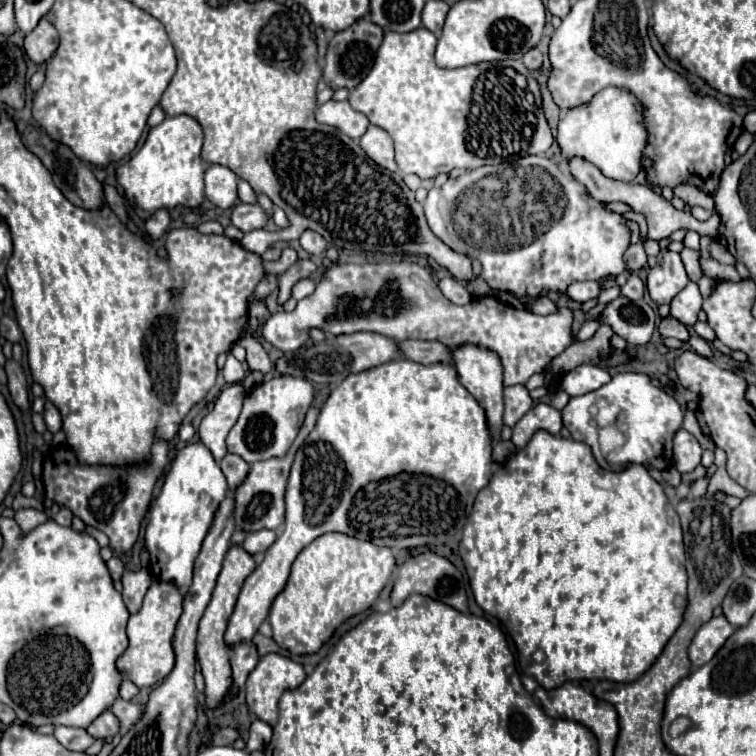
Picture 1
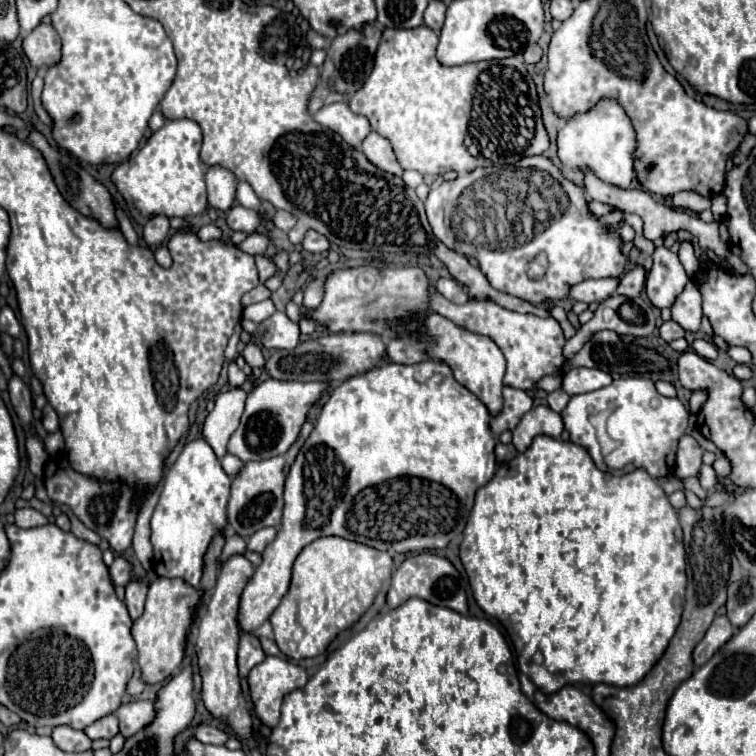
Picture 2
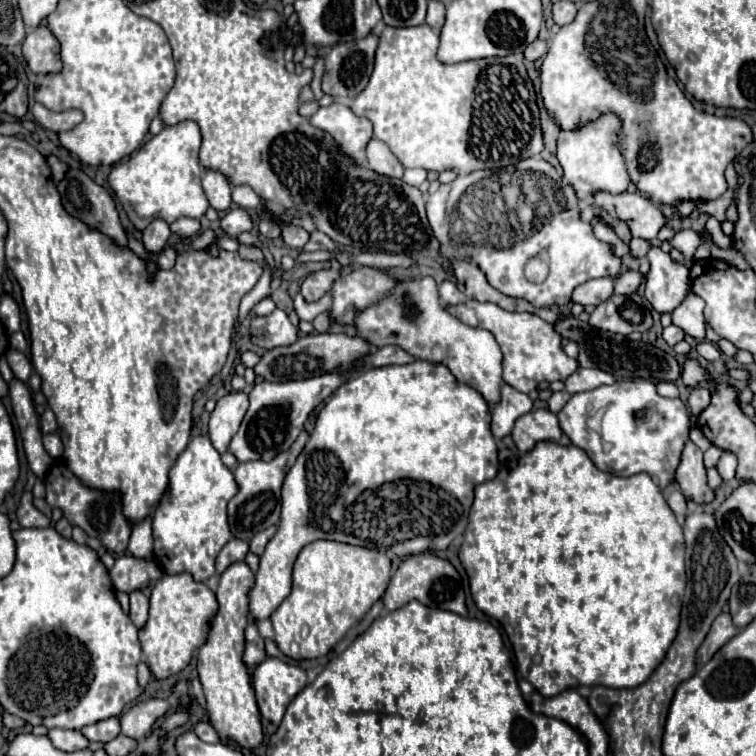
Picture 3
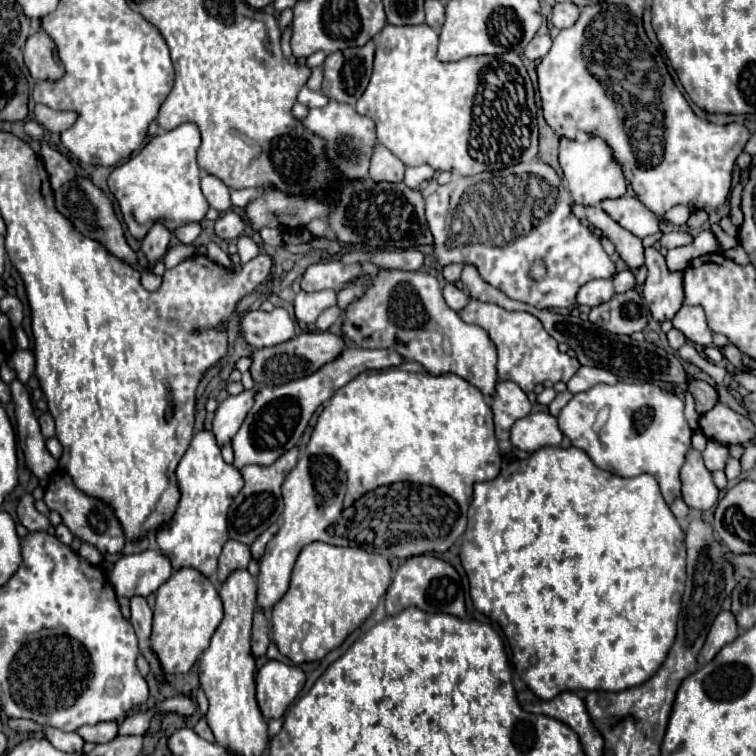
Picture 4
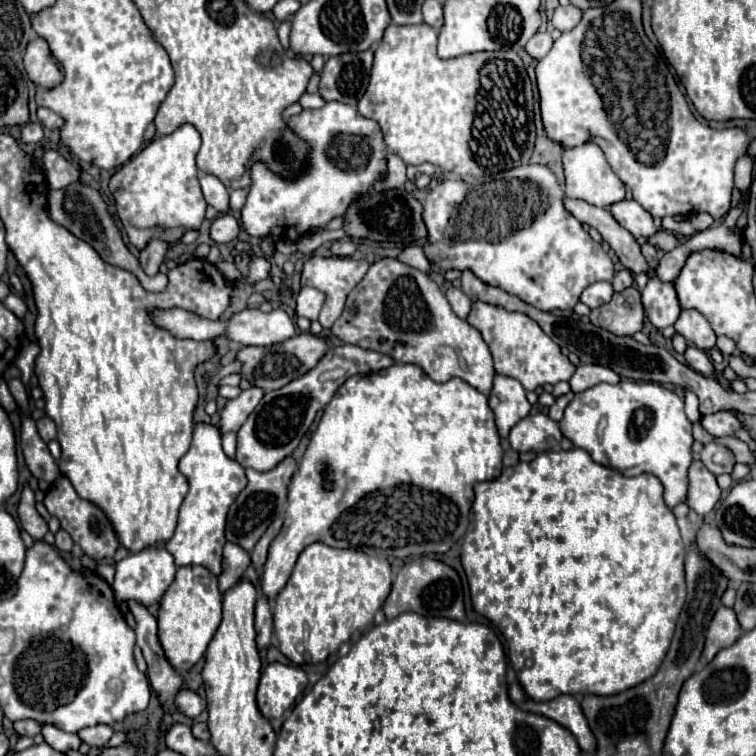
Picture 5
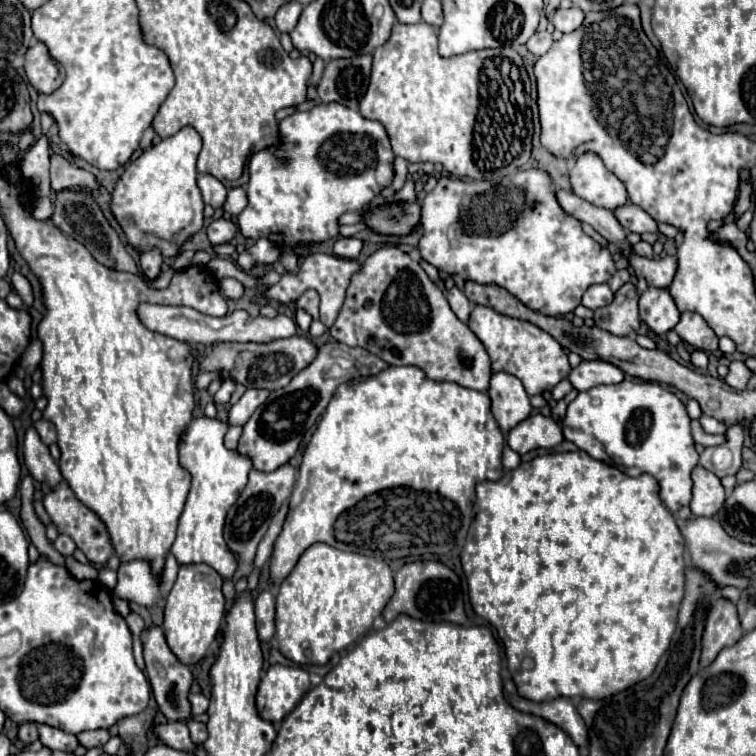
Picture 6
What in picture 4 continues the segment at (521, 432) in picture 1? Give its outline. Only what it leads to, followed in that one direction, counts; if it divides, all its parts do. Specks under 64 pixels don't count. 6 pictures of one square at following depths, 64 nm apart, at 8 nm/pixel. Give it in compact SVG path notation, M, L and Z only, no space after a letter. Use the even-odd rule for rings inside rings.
M534 412L516 420L510 440L518 450L536 452L546 446L558 446L562 442L562 432L554 416L548 412Z

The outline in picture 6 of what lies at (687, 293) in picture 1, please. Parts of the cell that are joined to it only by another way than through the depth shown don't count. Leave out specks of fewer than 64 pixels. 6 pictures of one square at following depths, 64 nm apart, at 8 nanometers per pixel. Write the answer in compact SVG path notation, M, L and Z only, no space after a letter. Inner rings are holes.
M684 312L678 326L674 328L682 342L694 346L696 350L704 352L716 352L718 350L718 336L704 324L704 318L694 312Z

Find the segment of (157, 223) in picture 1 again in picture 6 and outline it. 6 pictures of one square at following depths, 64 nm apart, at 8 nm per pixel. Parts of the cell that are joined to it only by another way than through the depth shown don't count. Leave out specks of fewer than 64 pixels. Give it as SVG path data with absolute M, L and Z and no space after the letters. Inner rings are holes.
M156 248L144 252L142 258L140 258L140 268L142 268L144 276L150 278L150 280L158 278L158 274L160 274L160 266L162 266L162 260L164 260L164 258L162 258L160 250L156 250Z

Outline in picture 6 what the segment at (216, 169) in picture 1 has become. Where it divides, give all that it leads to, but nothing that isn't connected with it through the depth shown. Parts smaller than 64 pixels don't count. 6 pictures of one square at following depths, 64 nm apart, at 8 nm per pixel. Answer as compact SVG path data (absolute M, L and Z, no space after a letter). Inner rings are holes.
M200 174L198 176L198 188L200 188L206 204L210 204L212 208L222 208L224 200L226 200L226 188L220 180L216 180L210 174Z

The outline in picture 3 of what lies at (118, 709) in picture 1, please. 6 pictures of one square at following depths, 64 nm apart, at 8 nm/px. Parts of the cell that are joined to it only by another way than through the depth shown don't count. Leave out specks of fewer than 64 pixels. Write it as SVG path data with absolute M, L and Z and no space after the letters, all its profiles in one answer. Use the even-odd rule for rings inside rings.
M148 700L148 702L140 702L136 706L132 706L130 710L126 710L120 716L120 726L122 726L122 734L130 736L130 738L144 738L144 734L152 728L152 724L156 722L156 718L164 716L170 710L170 702L168 700Z

